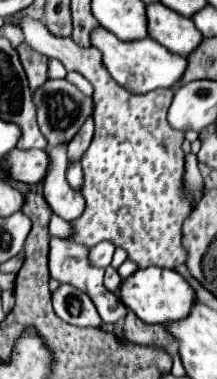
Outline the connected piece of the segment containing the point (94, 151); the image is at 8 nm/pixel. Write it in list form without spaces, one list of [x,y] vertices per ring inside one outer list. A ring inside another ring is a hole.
[[[22,16],[16,26],[24,32],[26,44],[36,52],[58,58],[66,70],[80,72],[94,86],[96,130],[82,156],[84,184],[78,190],[86,200],[86,210],[78,220],[70,222],[70,240],[86,248],[108,240],[116,248],[124,248],[138,268],[176,268],[184,264],[182,222],[190,216],[194,206],[184,196],[184,132],[174,130],[166,120],[174,90],[154,90],[142,96],[132,94],[110,78],[98,50],[80,48],[72,38],[58,38],[46,30],[44,22],[30,16]]]

